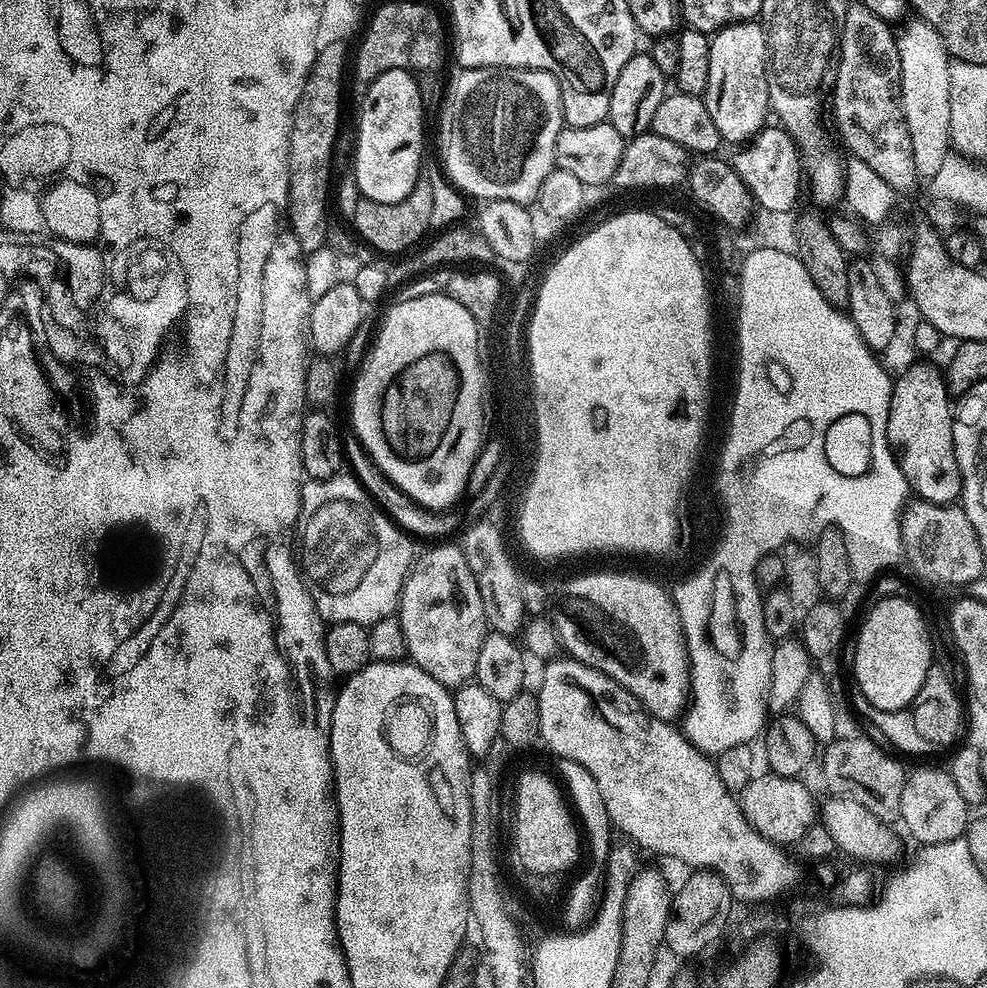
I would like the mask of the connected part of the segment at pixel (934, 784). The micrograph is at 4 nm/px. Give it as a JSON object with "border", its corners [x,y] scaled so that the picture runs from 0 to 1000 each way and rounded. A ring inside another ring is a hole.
{"border":[[[955,776],[928,777],[916,786],[911,833],[929,850],[929,855],[953,854],[974,849],[983,833],[983,816],[975,808],[967,787]]]}

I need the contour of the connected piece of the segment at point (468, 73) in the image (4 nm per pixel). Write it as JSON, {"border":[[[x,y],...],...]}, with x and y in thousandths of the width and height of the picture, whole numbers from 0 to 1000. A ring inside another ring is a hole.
{"border":[[[466,69],[463,74],[454,89],[452,85],[445,110],[449,173],[467,195],[483,198],[486,204],[516,202],[538,207],[546,199],[549,184],[563,170],[563,145],[569,129],[567,84],[555,73],[540,69]]]}

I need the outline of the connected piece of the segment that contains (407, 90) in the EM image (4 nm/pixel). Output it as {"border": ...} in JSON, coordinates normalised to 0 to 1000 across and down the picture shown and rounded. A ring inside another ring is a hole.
{"border":[[[414,70],[391,71],[379,83],[365,106],[365,135],[361,138],[361,166],[364,197],[379,204],[407,204],[426,175],[430,154],[430,112],[426,85]]]}

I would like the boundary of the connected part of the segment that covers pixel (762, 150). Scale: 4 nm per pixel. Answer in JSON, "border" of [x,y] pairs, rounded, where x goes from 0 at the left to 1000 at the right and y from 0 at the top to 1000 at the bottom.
{"border":[[[775,128],[749,151],[746,159],[741,159],[742,170],[756,184],[763,203],[770,206],[775,216],[801,216],[806,201],[813,194],[813,155],[806,149],[801,136],[793,128]]]}

